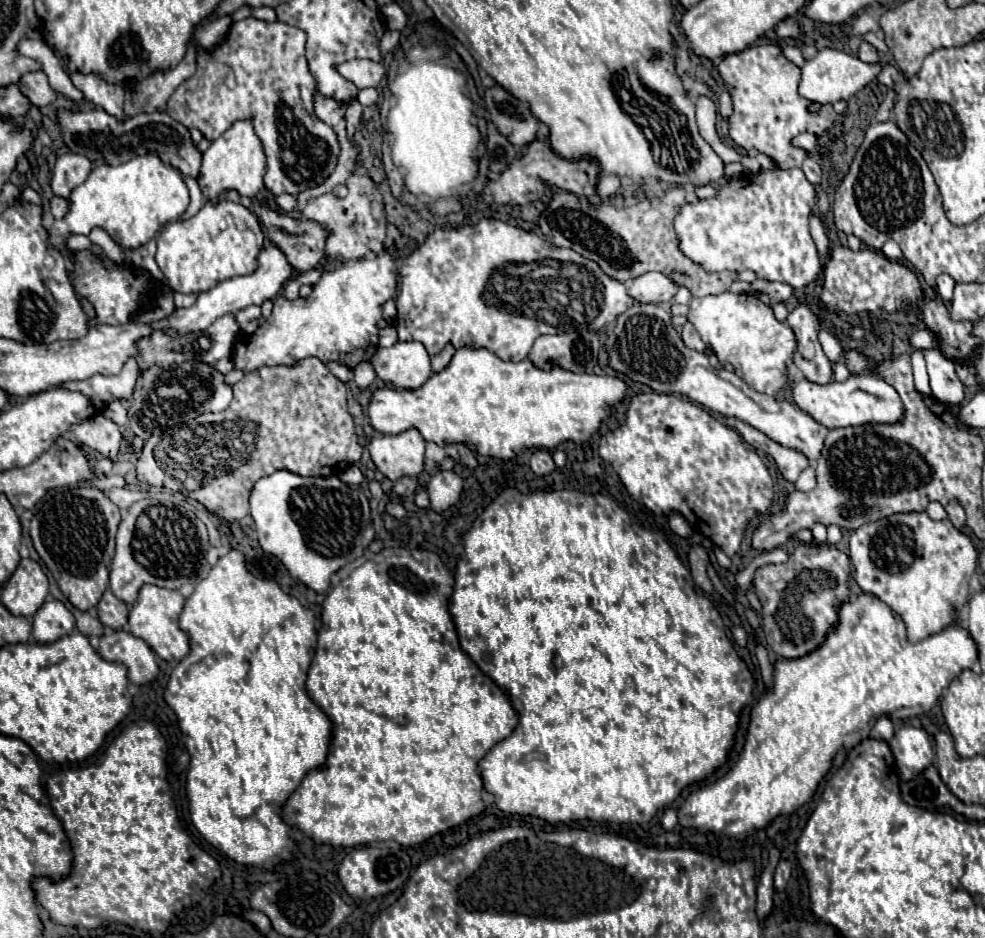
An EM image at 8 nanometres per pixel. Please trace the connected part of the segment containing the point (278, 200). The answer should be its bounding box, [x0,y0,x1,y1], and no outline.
[273,195,295,213]

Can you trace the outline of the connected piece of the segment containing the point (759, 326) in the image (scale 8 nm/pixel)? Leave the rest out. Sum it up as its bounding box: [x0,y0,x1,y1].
[687,293,795,395]

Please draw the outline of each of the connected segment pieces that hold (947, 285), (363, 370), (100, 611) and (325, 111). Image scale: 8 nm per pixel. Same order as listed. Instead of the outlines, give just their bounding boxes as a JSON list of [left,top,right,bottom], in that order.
[[937,275,955,301],[353,363,375,391],[97,589,129,631],[315,95,345,125]]

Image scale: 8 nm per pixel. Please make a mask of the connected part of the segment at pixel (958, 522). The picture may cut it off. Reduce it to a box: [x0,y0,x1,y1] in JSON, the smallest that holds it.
[945,501,965,529]

